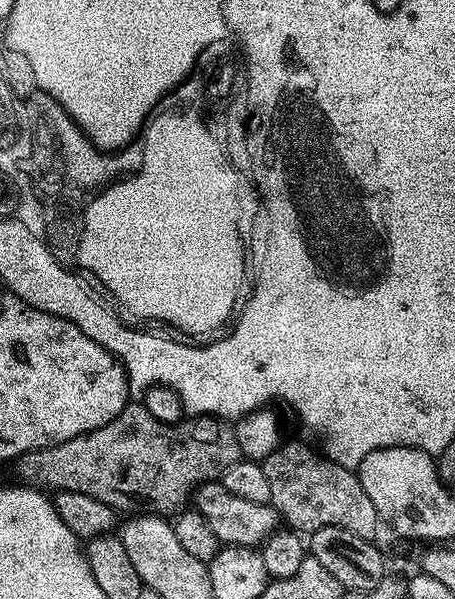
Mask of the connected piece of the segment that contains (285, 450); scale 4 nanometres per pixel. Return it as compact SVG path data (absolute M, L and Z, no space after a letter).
M280 442L279 448L262 460L265 477L269 481L270 506L275 508L280 520L293 531L310 533L326 527L340 527L349 529L349 533L357 533L357 537L374 540L379 527L381 528L381 520L377 509L373 509L373 501L369 501L364 480L359 480L355 476L358 474L350 467L338 467L332 461L323 461L317 459L303 443Z

